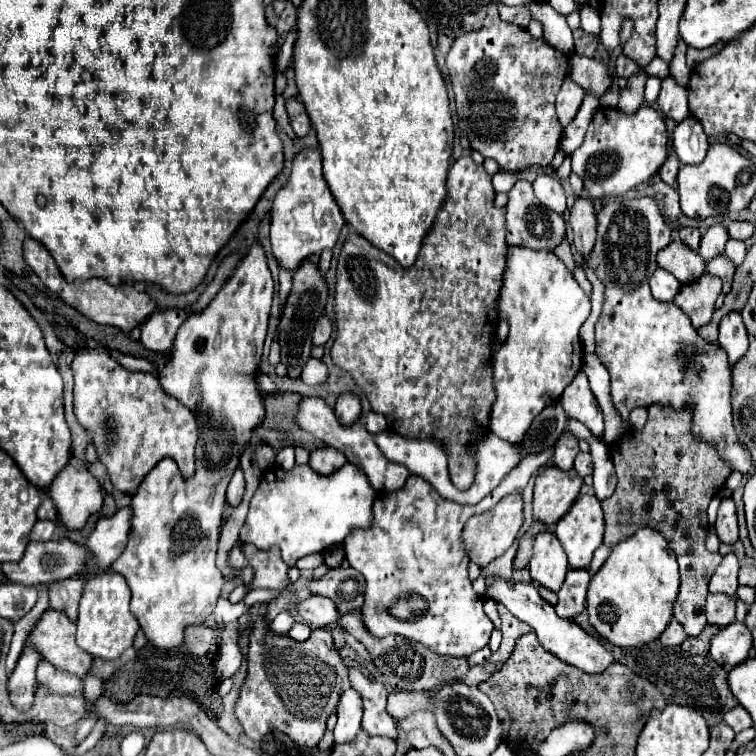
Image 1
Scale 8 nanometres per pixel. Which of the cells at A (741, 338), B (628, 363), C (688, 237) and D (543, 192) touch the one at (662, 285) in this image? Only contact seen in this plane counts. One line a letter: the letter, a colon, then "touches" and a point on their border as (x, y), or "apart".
A: apart
B: touches (651, 291)
C: apart
D: apart

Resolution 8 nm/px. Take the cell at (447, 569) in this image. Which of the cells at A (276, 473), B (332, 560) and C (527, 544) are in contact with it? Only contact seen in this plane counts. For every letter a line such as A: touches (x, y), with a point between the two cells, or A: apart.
A: touches (363, 527)
B: touches (344, 551)
C: apart

